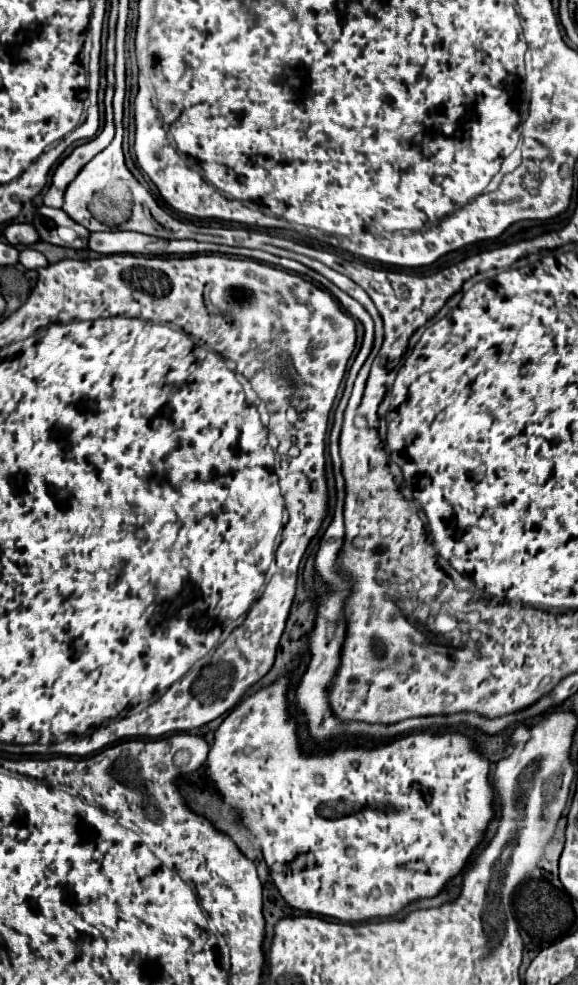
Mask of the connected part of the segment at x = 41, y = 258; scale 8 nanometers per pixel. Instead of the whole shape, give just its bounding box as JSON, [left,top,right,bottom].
[20,248,48,270]

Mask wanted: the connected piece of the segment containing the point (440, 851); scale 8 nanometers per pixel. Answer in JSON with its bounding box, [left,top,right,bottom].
[206,678,492,922]

